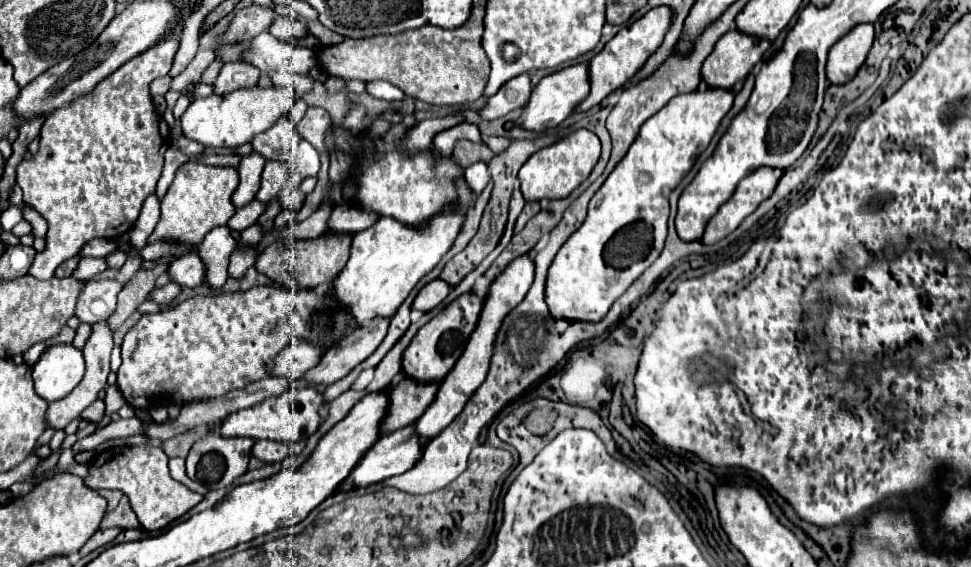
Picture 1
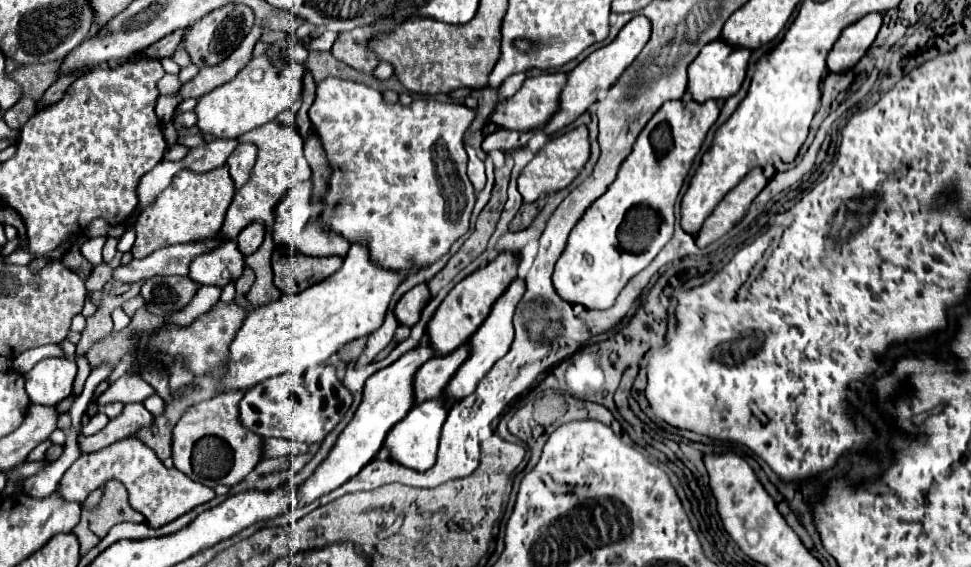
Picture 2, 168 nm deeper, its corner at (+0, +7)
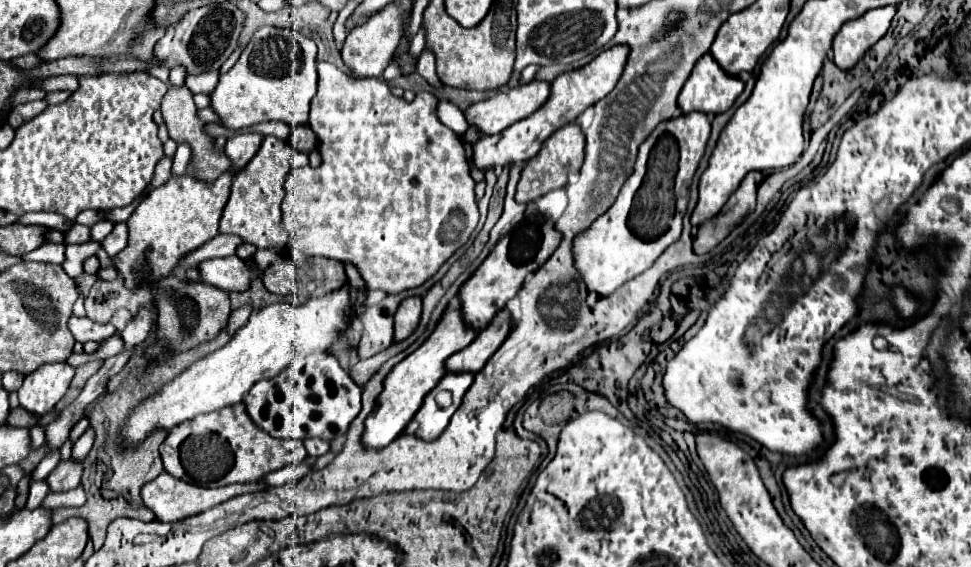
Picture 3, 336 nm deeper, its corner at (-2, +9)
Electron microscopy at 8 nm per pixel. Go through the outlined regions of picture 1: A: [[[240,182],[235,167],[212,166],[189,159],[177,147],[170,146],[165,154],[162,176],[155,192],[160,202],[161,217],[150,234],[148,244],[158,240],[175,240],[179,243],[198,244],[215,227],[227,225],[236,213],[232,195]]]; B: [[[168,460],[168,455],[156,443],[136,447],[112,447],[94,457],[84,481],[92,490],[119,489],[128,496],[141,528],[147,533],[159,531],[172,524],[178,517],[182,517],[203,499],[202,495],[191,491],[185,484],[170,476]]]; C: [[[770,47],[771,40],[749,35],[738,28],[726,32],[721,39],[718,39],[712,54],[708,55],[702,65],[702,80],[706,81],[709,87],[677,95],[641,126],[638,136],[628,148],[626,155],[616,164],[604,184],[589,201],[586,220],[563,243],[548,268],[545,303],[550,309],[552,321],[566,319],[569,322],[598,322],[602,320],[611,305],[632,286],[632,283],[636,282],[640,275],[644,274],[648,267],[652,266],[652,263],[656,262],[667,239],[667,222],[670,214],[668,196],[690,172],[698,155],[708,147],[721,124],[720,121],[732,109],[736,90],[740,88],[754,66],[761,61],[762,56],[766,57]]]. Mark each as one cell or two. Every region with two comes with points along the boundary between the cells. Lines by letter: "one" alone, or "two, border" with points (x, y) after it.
A: two, border (189, 160), (186, 160), (175, 171), (160, 203)
B: one
C: two, border (709, 87), (731, 87), (735, 90)

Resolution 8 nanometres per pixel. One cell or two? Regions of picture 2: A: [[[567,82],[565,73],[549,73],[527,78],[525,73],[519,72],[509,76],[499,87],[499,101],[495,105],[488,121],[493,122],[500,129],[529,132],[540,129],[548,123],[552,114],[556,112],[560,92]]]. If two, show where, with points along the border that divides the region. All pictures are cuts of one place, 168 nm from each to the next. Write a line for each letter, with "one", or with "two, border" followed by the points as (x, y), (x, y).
A: two, border (527, 79), (513, 94), (499, 101)

